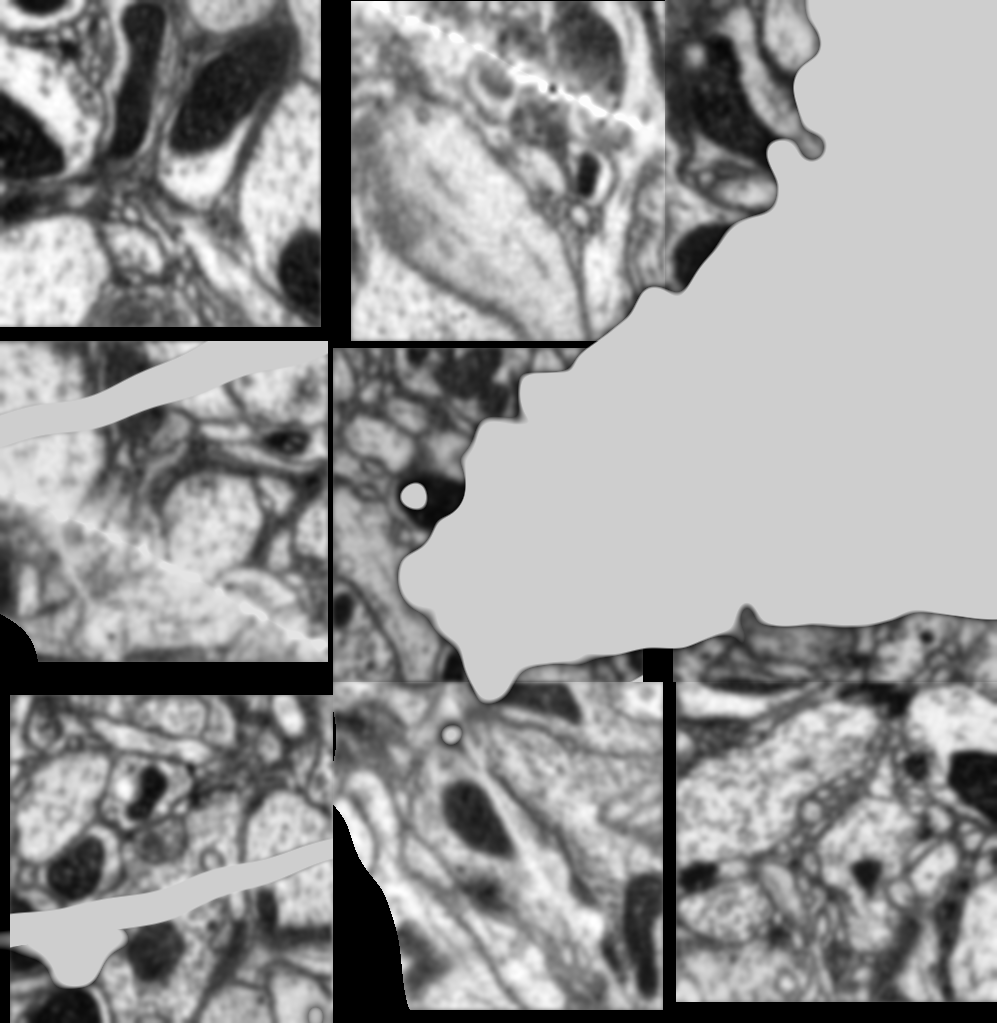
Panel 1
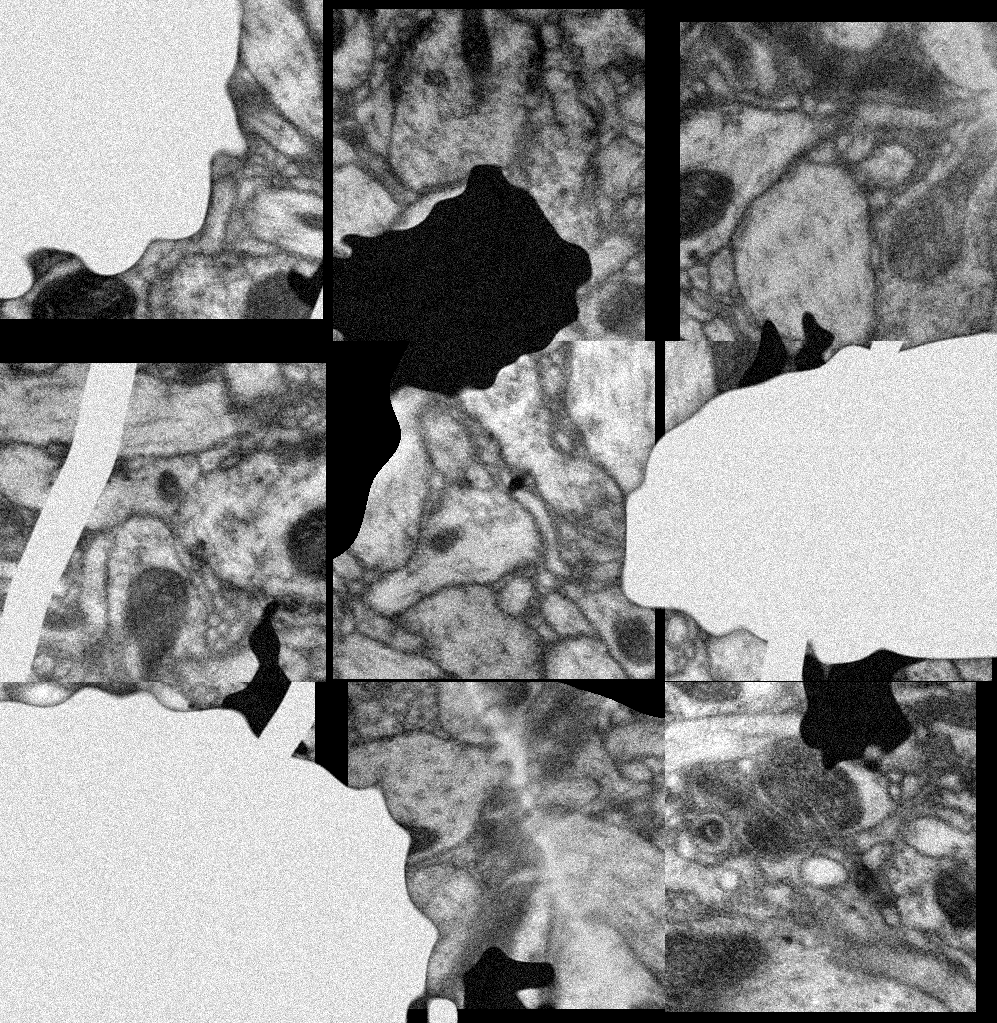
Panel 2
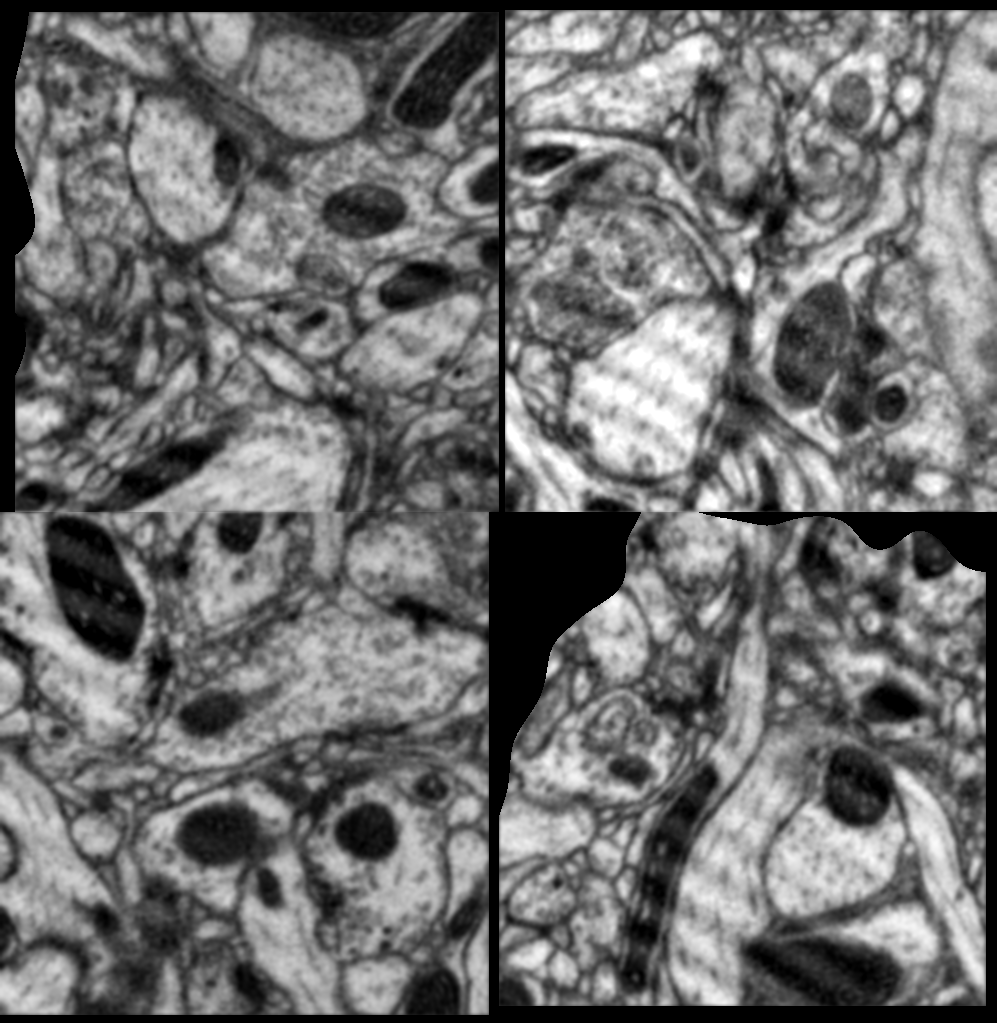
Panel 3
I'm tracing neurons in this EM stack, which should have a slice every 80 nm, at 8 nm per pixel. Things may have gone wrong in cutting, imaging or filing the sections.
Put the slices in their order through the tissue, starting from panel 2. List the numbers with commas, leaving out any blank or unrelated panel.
2, 3, 1

